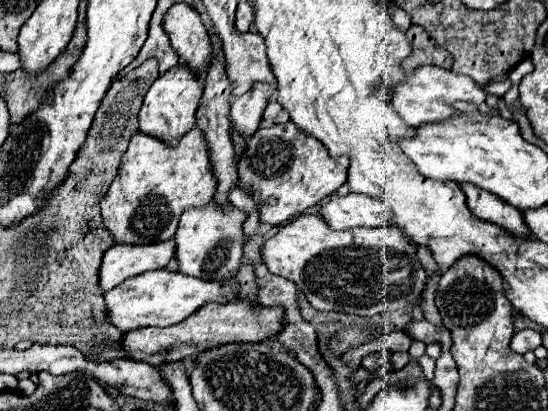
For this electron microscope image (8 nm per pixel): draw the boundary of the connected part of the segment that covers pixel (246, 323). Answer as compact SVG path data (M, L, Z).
M232 300L226 304L216 304L208 302L204 308L198 308L194 316L184 318L180 324L166 326L166 328L142 328L142 330L132 330L124 334L124 352L128 352L128 358L134 358L138 362L146 362L150 366L160 366L168 364L168 360L182 360L190 354L200 354L206 352L208 348L220 346L220 344L230 344L230 342L262 342L268 338L274 338L280 330L282 322L282 308L264 308L264 306L252 306L250 302L244 300Z

